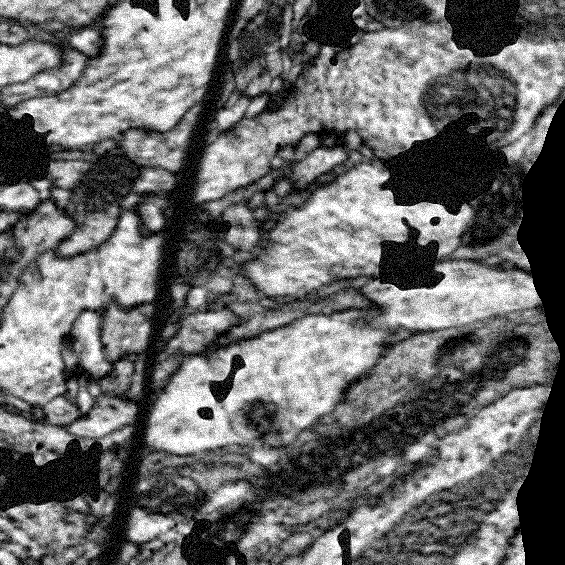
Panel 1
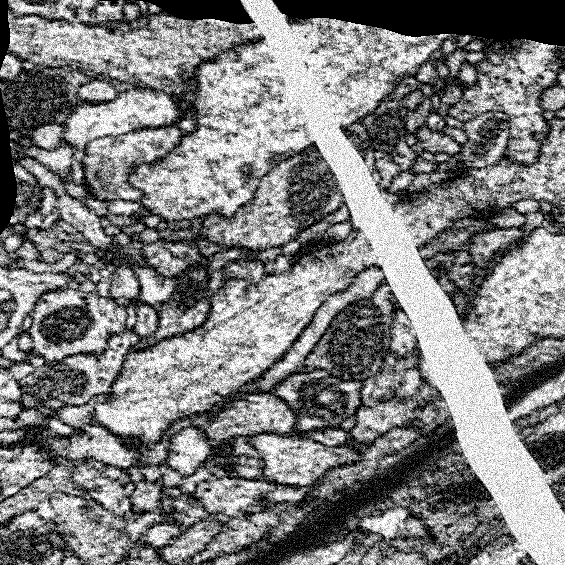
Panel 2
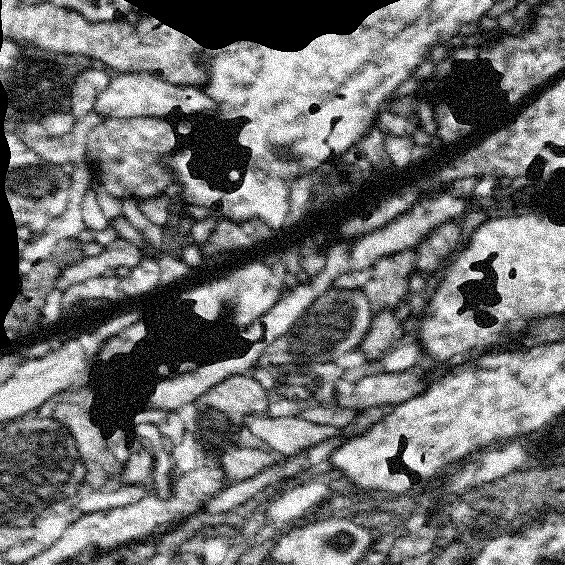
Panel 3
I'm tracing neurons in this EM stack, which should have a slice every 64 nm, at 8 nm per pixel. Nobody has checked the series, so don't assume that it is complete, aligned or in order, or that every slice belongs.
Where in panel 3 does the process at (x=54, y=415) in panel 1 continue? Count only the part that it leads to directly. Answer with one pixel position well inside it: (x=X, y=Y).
(x=138, y=471)

